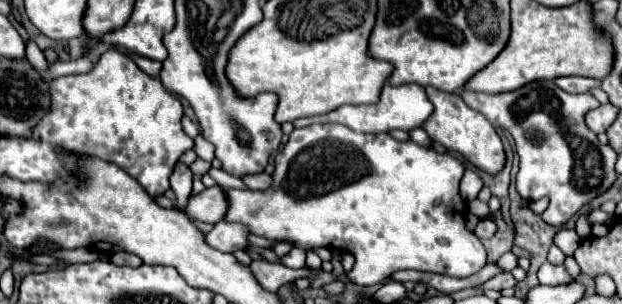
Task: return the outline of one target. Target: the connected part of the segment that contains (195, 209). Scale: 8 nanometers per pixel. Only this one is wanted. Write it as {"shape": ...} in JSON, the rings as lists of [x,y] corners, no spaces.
{"shape":[[[214,185],[210,189],[204,189],[202,193],[192,195],[180,211],[184,211],[184,215],[192,221],[204,221],[214,225],[222,221],[226,213],[226,195],[218,185]]]}

